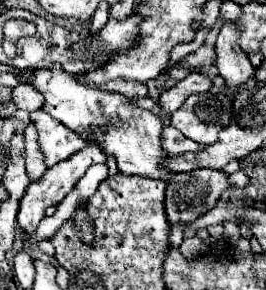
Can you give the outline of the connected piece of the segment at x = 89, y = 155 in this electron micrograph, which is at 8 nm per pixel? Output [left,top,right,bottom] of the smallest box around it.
[17,142,107,246]

